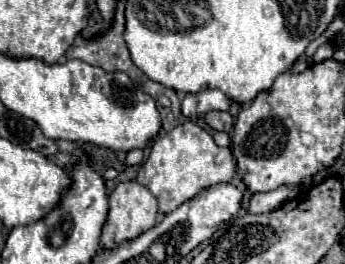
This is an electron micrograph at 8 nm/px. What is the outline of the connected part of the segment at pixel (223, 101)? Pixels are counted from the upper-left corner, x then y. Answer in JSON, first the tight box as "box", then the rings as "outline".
{"box":[181,90,231,118],"outline":[[[203,90],[199,94],[187,94],[181,102],[181,112],[187,118],[203,118],[211,110],[229,110],[231,100],[221,90]]]}

